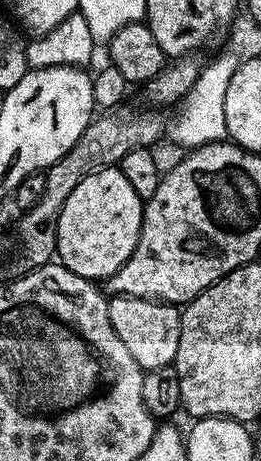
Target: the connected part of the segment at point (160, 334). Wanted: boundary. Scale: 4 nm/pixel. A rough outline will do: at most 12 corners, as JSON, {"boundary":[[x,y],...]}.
{"boundary":[[111,297],[108,320],[143,372],[173,363],[177,305]]}

